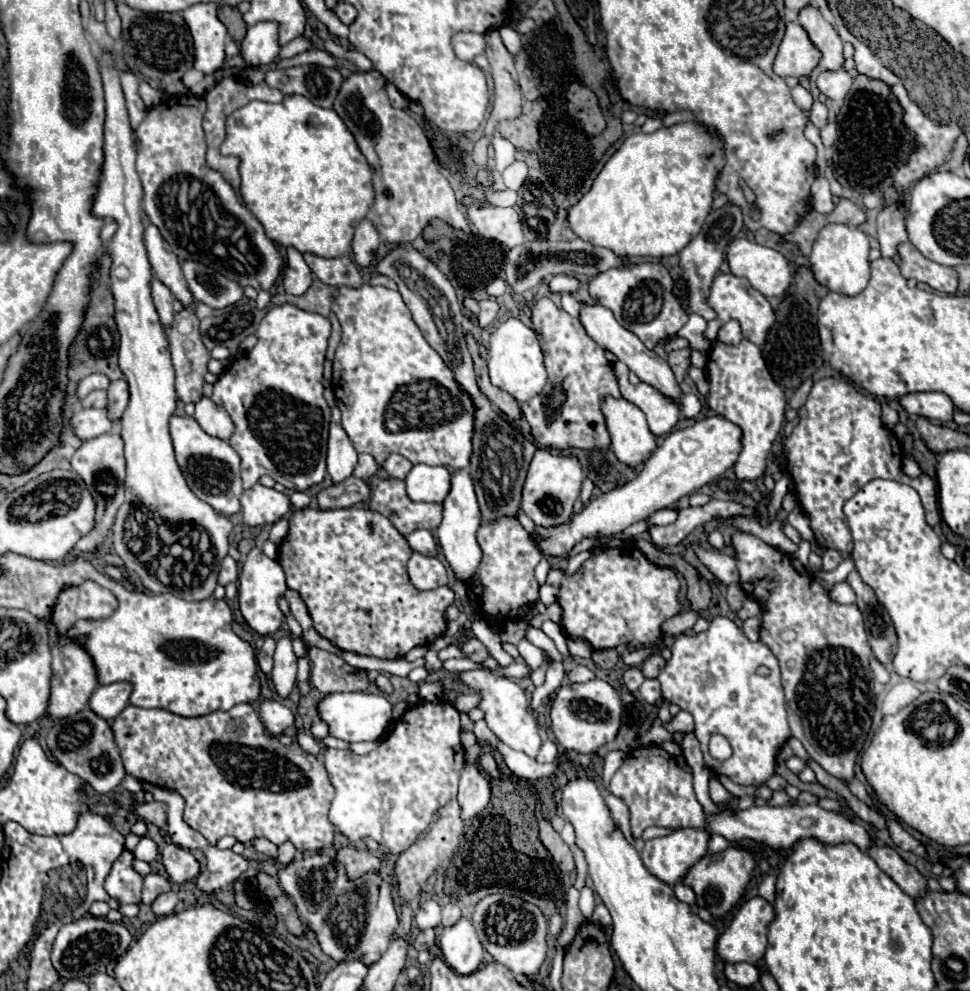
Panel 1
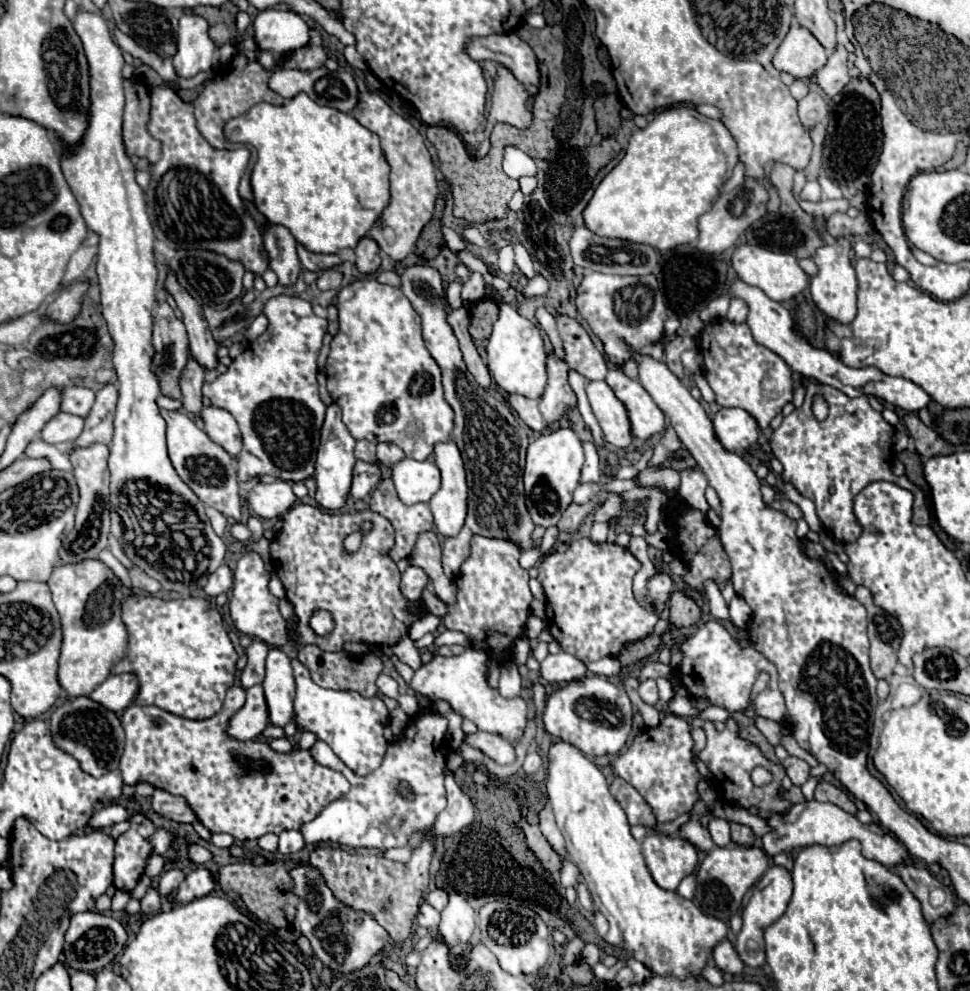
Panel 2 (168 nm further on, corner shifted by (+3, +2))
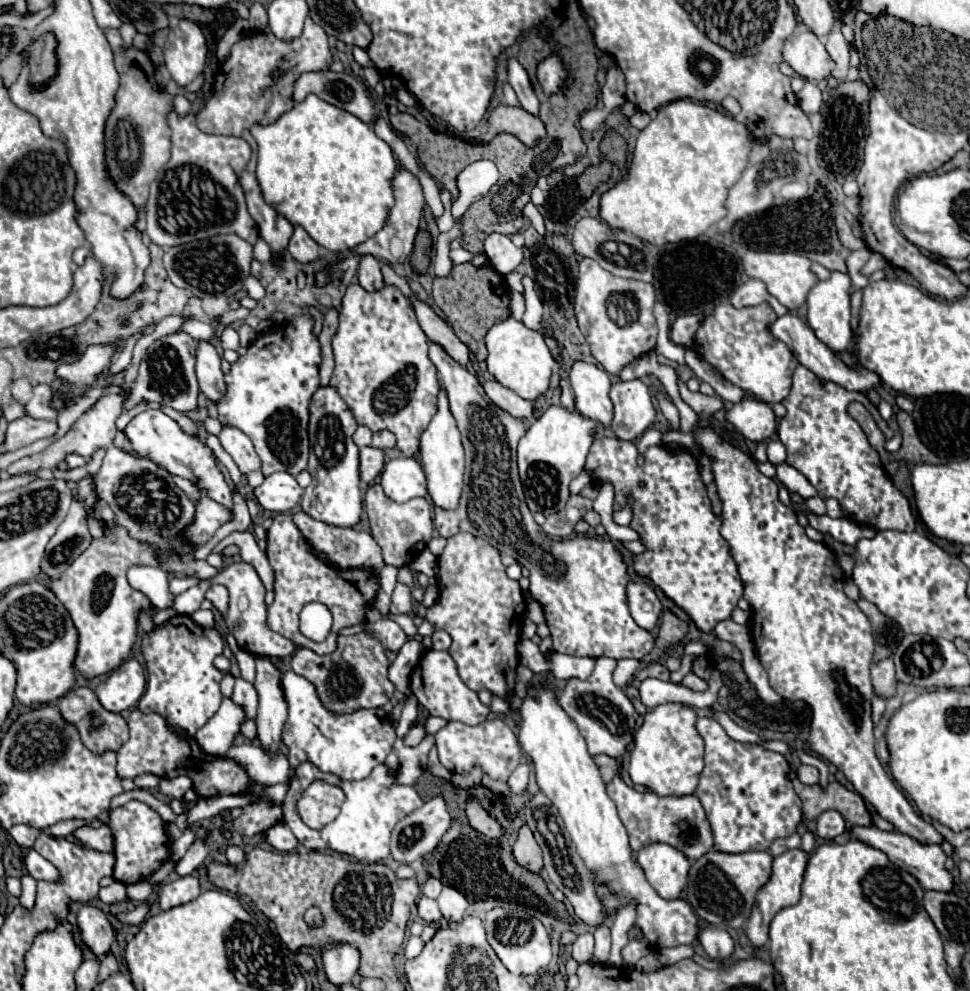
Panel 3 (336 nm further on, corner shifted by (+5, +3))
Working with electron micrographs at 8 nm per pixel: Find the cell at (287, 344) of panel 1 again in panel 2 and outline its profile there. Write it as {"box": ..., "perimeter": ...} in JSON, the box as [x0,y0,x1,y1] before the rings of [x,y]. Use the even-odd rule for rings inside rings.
{"box":[203,297,327,481],"perimeter":[[[273,297],[263,313],[267,315],[269,319],[269,327],[265,329],[263,335],[259,335],[255,341],[251,341],[245,351],[233,359],[231,367],[227,373],[219,375],[213,383],[203,383],[203,395],[211,399],[211,405],[213,407],[221,407],[225,411],[229,411],[235,421],[239,423],[239,429],[241,429],[241,435],[243,435],[243,449],[241,449],[241,455],[239,455],[239,481],[249,481],[251,477],[257,477],[257,475],[271,475],[271,477],[277,477],[277,479],[283,479],[283,481],[305,481],[307,477],[311,477],[315,473],[315,457],[317,457],[317,447],[319,447],[319,431],[321,431],[321,425],[323,425],[323,417],[325,417],[325,405],[323,401],[319,399],[319,393],[317,393],[317,355],[319,355],[319,349],[321,349],[321,341],[323,341],[323,335],[327,333],[327,319],[323,317],[317,317],[311,309],[311,305],[299,297]]]}

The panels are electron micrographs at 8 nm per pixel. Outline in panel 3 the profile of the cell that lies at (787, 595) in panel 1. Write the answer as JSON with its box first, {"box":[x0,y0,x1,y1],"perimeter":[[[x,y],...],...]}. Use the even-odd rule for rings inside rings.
{"box":[691,424,943,846],"perimeter":[[[695,424],[691,434],[695,436],[699,452],[711,458],[717,494],[723,502],[721,536],[727,540],[731,556],[737,562],[743,582],[743,598],[751,604],[755,616],[751,622],[751,634],[759,662],[769,674],[771,688],[785,700],[801,700],[811,708],[813,716],[807,738],[811,752],[837,766],[837,770],[845,774],[853,788],[879,812],[881,818],[891,822],[897,832],[907,834],[921,844],[941,846],[943,836],[913,810],[913,806],[907,802],[897,784],[887,776],[875,756],[871,720],[871,698],[875,696],[875,690],[869,678],[869,666],[875,646],[873,630],[859,606],[845,596],[843,572],[837,566],[833,552],[825,544],[813,542],[805,536],[805,530],[797,522],[797,514],[779,502],[777,484],[759,472],[755,460],[749,454],[733,448],[709,424]]]}

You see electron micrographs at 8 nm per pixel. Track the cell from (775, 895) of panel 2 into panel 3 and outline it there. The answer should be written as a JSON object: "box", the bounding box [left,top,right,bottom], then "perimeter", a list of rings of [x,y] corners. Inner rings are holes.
{"box":[745,848,807,948],"perimeter":[[[795,848],[795,850],[787,850],[785,854],[777,856],[773,860],[773,872],[771,872],[771,878],[767,880],[767,884],[757,892],[757,898],[755,898],[755,904],[753,904],[753,910],[747,918],[747,928],[745,928],[745,934],[751,942],[753,948],[761,948],[767,944],[769,940],[769,922],[773,920],[773,916],[781,910],[781,908],[787,908],[787,906],[793,906],[799,902],[799,896],[801,896],[801,882],[803,882],[803,868],[807,866],[807,856],[803,850]]]}

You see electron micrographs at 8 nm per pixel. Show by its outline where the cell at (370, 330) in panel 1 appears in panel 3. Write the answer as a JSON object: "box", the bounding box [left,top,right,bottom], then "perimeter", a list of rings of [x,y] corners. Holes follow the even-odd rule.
{"box":[331,284,441,456],"perimeter":[[[359,284],[347,286],[339,310],[339,328],[331,342],[335,356],[331,386],[345,400],[359,426],[367,426],[371,432],[393,432],[403,456],[415,456],[419,452],[419,438],[437,412],[437,396],[441,388],[437,370],[427,356],[427,344],[429,340],[417,322],[415,310],[395,286],[383,286],[375,292],[363,290]]]}

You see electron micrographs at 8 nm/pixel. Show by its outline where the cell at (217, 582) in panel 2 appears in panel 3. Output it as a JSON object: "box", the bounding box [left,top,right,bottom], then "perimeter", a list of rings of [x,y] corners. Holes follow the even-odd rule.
{"box":[205,584,229,614],"perimeter":[[[213,584],[207,594],[205,594],[207,600],[211,600],[215,604],[215,608],[221,610],[221,614],[225,614],[227,610],[227,600],[229,600],[229,594],[227,594],[227,588],[223,584]]]}

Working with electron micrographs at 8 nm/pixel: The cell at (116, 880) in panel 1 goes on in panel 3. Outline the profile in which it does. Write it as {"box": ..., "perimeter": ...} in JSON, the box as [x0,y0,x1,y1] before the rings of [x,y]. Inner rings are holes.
{"box":[109,800,169,884],"perimeter":[[[131,800],[125,806],[111,810],[109,826],[115,836],[115,870],[113,878],[123,884],[135,884],[149,878],[167,858],[169,858],[169,838],[165,834],[165,824],[147,804]]]}

